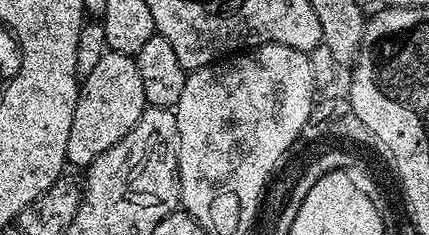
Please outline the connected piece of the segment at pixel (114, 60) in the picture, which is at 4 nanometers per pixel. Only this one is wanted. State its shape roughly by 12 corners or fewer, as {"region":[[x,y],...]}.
{"region":[[107,50],[80,85],[68,163],[90,166],[147,107],[134,57]]}

